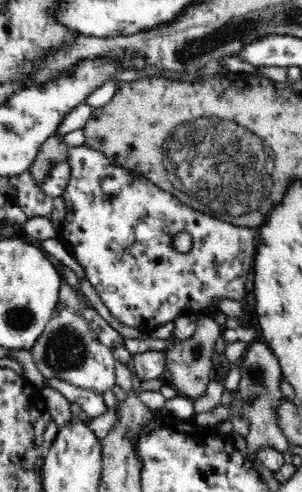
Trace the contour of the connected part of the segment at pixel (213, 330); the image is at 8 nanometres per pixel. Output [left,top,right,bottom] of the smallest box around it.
[166,314,224,400]

